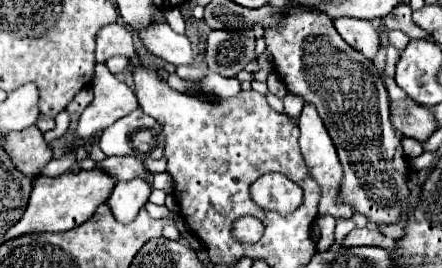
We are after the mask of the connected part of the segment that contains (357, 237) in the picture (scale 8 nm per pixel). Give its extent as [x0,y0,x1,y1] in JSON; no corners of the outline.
[341,229,395,249]

